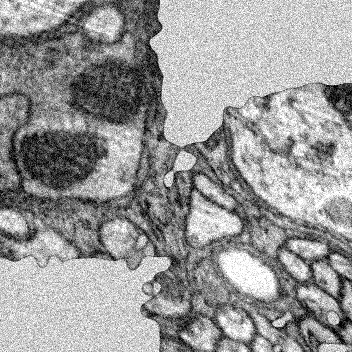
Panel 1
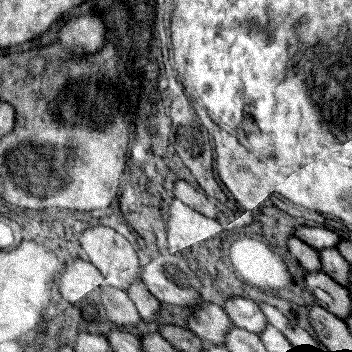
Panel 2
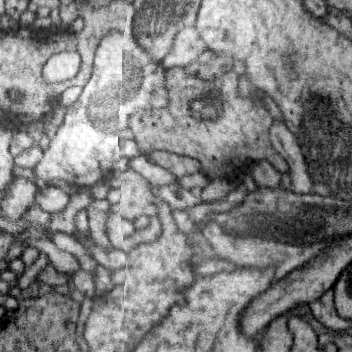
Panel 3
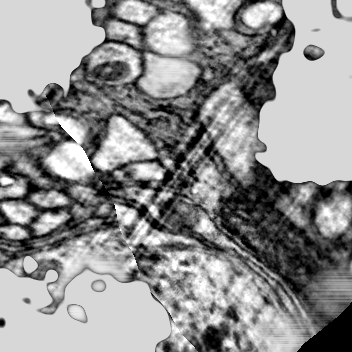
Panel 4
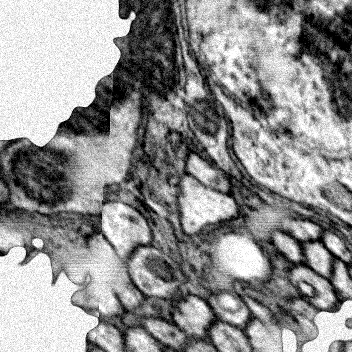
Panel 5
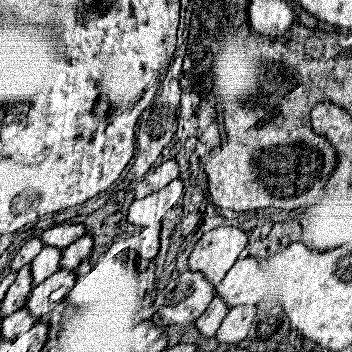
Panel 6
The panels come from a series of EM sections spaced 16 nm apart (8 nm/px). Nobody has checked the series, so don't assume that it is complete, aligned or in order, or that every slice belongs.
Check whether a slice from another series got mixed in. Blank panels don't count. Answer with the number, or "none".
3

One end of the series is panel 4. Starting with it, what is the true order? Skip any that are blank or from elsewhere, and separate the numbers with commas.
4, 5, 6, 2, 1

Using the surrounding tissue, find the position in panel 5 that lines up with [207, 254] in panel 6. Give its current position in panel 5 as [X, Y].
[134, 229]

